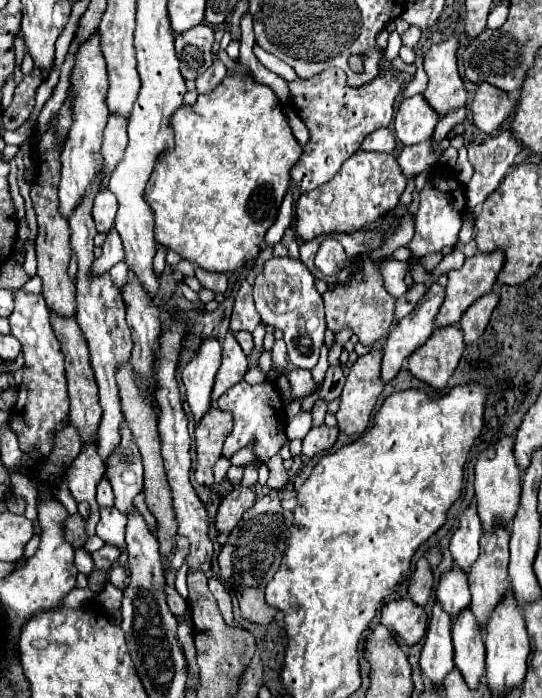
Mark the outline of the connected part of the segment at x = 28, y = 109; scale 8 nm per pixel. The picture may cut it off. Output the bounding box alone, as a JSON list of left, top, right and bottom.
[2,69,42,129]

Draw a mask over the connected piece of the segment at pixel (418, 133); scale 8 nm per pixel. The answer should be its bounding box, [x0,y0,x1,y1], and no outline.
[394,95,440,145]

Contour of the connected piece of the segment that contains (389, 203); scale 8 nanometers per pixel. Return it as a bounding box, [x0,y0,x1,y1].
[296,151,406,241]

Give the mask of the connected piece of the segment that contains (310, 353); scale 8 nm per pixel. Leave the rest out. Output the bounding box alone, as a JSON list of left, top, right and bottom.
[254,257,326,369]

